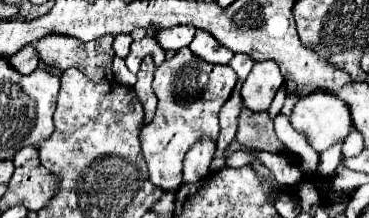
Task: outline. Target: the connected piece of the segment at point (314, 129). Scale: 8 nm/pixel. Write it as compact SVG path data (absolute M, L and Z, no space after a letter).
M316 89L316 91L312 91L308 95L302 95L298 99L298 103L294 105L294 109L290 113L290 123L298 133L302 133L308 139L308 143L318 153L324 153L326 149L340 143L350 133L350 129L352 129L352 113L348 109L346 101L342 101L334 93L328 93L326 89Z

